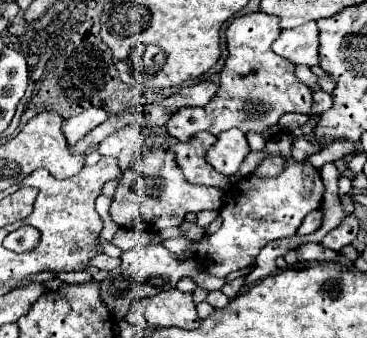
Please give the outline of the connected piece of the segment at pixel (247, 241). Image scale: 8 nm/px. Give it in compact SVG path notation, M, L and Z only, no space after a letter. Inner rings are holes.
M281 132L281 138L269 140L265 150L269 156L285 156L287 168L277 178L255 178L247 176L239 180L229 192L225 206L219 210L223 224L215 234L203 236L201 248L197 254L201 256L201 262L205 264L207 272L219 278L225 278L227 274L235 270L245 270L253 266L259 250L279 238L293 236L303 220L305 214L311 210L317 210L323 200L323 182L319 176L319 170L305 162L291 160L291 144L293 140L289 134Z

